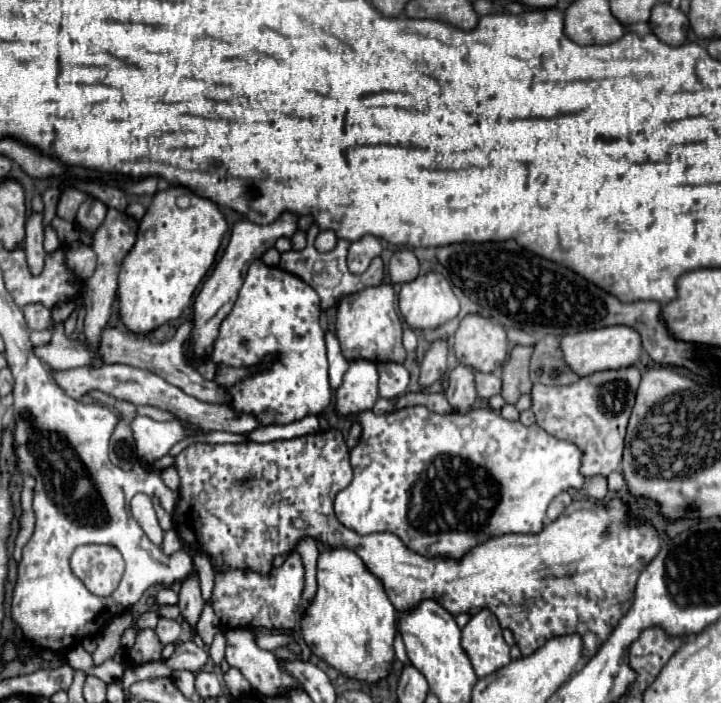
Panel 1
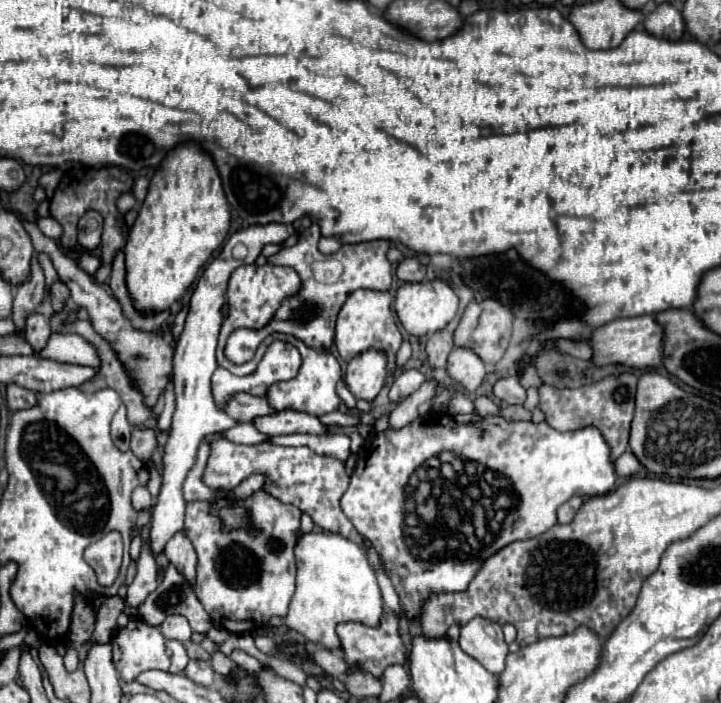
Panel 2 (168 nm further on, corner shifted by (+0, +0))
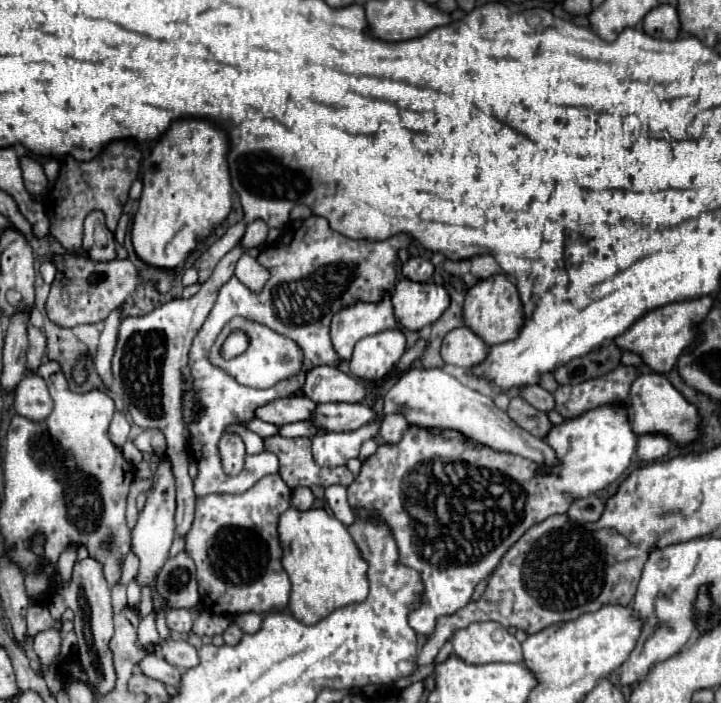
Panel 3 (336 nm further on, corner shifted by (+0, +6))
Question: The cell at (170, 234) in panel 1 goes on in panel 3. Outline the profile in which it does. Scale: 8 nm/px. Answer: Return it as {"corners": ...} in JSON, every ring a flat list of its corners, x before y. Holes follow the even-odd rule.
{"corners":[[175,121,143,161,143,193,133,217,131,243,135,255,159,269,177,269,227,219,231,211,231,179,227,167,227,133,209,121]]}

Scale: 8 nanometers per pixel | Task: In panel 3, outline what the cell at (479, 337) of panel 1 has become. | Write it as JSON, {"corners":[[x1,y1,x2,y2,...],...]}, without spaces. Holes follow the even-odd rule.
{"corners":[[493,275,489,279,483,279,477,285,473,285,465,297,463,321,489,347,517,337,519,327,523,325,523,305,521,305,515,285,503,275]]}

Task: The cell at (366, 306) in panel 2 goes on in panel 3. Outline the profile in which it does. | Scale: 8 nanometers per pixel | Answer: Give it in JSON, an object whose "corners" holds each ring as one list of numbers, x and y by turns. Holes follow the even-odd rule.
{"corners":[[383,293,383,299,377,303,357,301,355,305,341,309,331,321,331,341,339,357,351,359,353,347,359,339,395,327,397,321,393,317,391,295]]}

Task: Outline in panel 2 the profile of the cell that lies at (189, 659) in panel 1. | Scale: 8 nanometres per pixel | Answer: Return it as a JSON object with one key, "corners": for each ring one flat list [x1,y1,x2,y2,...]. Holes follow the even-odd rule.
{"corners":[[131,617,129,625,115,633,113,659,123,683,135,681,141,671,169,669,169,655,165,653,161,631,157,627,147,627,137,617]]}

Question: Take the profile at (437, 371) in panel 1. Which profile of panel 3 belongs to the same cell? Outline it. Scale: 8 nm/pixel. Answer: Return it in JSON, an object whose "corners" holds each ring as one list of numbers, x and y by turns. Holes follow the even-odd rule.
{"corners":[[391,413,391,415,385,415,379,433,381,433,383,441,397,443,403,437,403,431,407,427,409,427,409,423,407,423,407,419,405,419,403,413]]}

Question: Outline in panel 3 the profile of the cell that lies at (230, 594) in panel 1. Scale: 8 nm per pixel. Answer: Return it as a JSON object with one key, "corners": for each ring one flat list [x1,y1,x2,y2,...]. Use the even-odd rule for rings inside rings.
{"corners":[[275,475,263,477,249,491,241,495,205,495,197,497,195,521,185,537,185,551,197,565,197,583,203,605,211,613,239,615,239,613,273,613,283,611,289,603,291,581,281,565,283,547,277,533,277,523,283,511,291,507,291,489]]}

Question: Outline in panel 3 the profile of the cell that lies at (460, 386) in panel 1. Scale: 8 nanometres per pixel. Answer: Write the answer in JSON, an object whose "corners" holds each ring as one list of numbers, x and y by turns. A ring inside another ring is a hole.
{"corners":[[457,327,443,339,441,357,449,365,469,369,485,361,487,347,471,329]]}

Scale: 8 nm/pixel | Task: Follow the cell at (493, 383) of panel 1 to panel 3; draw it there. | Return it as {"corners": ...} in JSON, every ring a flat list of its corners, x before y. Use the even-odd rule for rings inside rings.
{"corners":[[525,385,525,387,519,389,519,395,521,395,527,403,531,403,535,409,539,409,539,411,543,411,543,413,555,407,553,395,551,395,549,391,545,391,543,387,539,387,539,385]]}

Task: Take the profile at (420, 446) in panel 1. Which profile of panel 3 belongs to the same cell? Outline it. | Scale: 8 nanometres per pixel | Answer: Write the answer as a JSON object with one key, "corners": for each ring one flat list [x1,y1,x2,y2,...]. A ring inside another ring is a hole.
{"corners":[[603,405,561,425,553,425,545,441,559,453,559,465,555,465,555,469,491,447,477,449,477,445,459,431,441,429,441,433,435,435,431,429,411,425,399,443,383,443,375,455,363,461,359,475,347,487,347,499,355,513,367,511,371,513,371,523,385,523,391,529,399,549,399,563,421,575,421,603,409,613,409,625,417,633,429,637,437,617,465,607,475,587,497,567,505,551,529,527,551,515,565,513,573,501,617,481,629,467,637,447,637,435,631,431,629,409,625,405]]}

